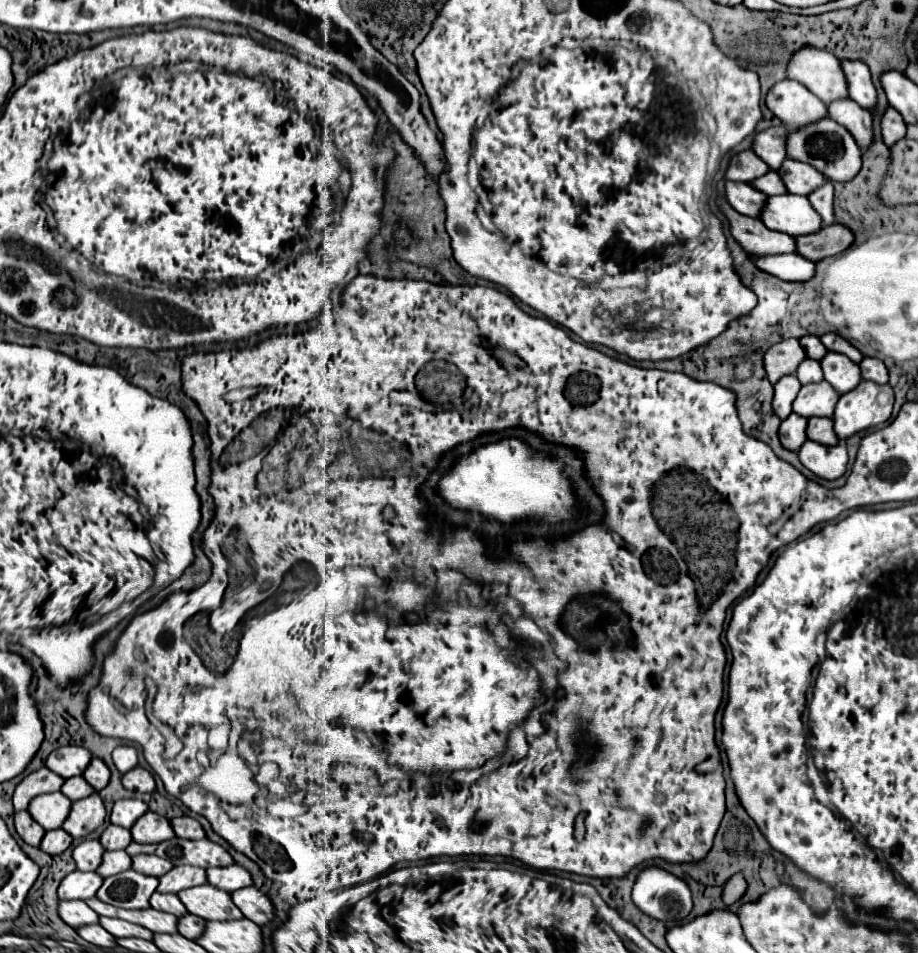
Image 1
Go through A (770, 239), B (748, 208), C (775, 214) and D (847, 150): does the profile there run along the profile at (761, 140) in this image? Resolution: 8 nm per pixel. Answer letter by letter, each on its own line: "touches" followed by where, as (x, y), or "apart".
A: apart
B: apart
C: apart
D: touches (786, 145)

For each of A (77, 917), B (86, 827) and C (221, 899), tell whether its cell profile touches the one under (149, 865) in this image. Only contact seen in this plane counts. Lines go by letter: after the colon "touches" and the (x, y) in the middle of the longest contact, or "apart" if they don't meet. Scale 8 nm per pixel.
A: apart
B: apart
C: apart

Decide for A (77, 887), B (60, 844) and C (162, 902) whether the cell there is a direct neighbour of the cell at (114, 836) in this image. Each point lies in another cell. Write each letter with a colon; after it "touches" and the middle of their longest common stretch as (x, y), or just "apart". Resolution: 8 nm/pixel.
A: apart
B: apart
C: apart

